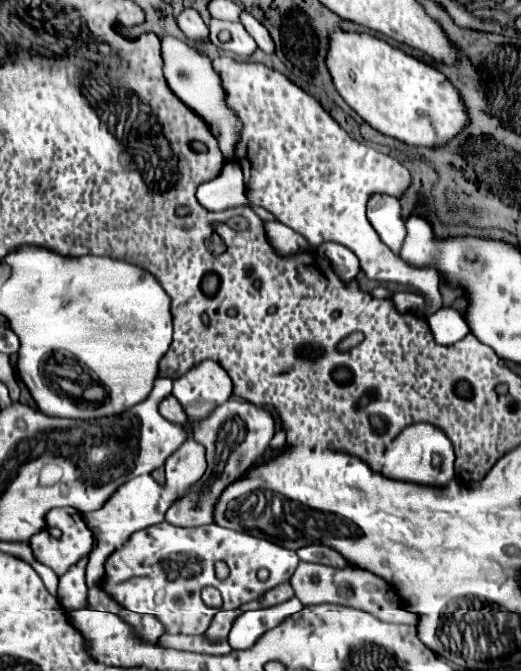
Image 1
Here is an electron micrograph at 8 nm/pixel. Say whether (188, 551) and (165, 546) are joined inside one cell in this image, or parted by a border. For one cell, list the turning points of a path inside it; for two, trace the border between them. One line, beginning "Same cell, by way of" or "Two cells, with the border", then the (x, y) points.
Same cell, by way of (174, 546)

